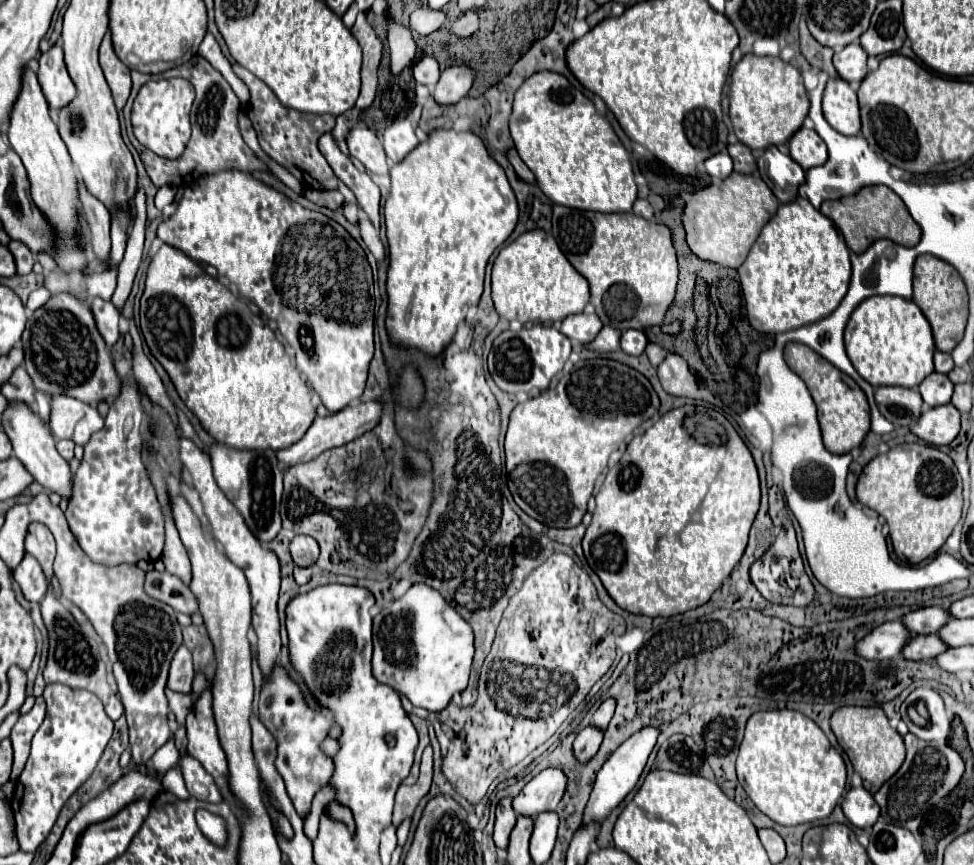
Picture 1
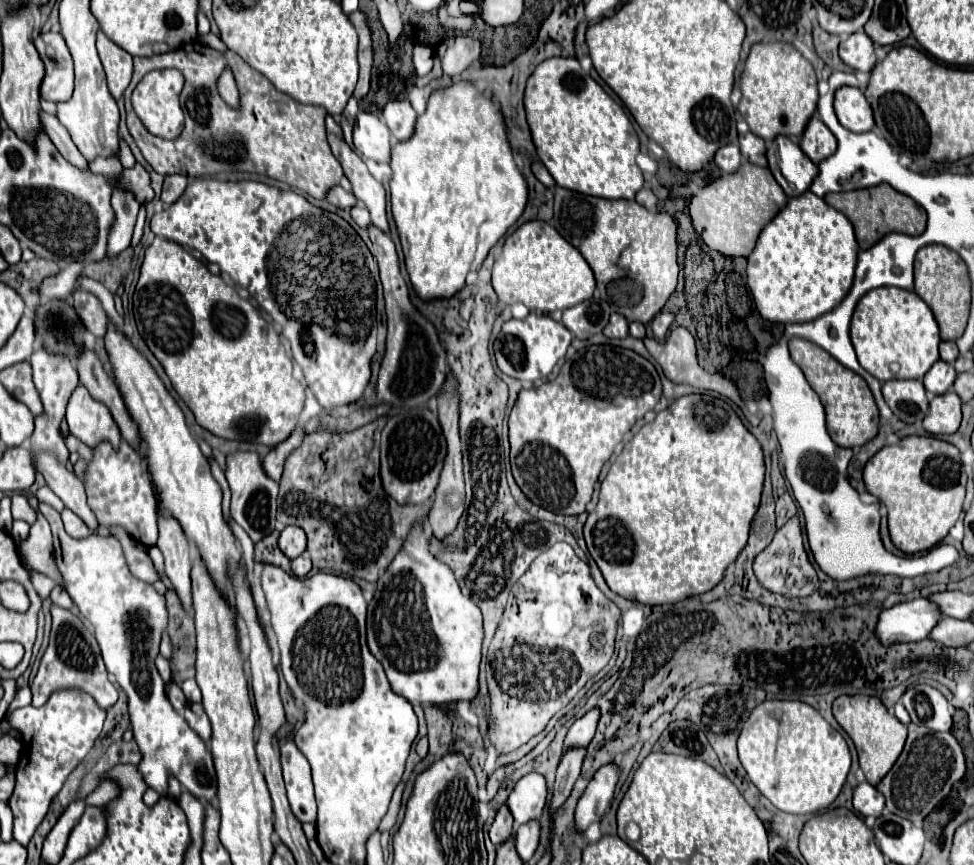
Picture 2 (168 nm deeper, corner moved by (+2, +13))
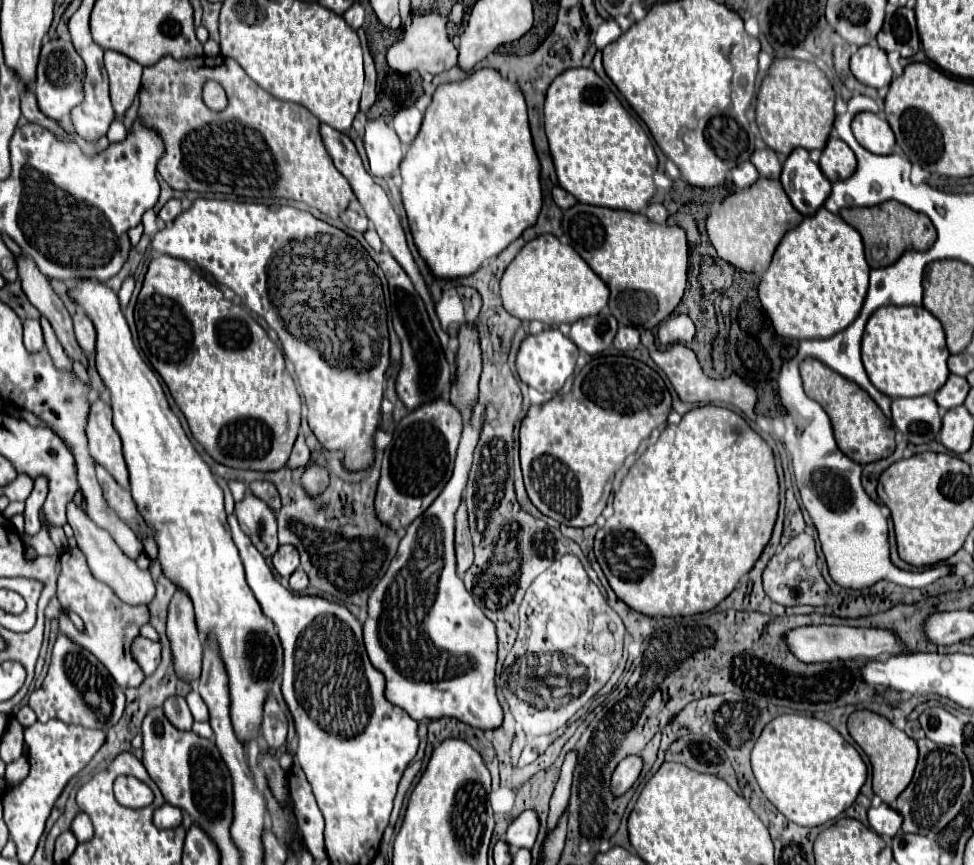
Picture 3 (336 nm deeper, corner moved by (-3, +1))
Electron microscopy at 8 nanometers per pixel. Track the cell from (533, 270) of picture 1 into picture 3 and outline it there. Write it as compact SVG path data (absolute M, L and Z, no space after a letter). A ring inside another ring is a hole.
M540 235L528 241L508 265L500 283L500 295L510 315L558 327L560 323L598 315L608 305L610 291L570 245L562 245L554 235Z

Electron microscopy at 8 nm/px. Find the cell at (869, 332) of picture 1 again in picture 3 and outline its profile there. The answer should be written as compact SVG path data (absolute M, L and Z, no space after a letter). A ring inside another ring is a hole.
M880 307L872 313L866 323L862 337L862 363L870 381L888 397L914 397L914 395L934 395L948 379L948 361L950 353L946 347L946 337L940 321L930 315L924 307Z

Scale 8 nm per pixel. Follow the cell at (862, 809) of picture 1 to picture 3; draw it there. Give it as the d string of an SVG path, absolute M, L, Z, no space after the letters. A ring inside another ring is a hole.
M882 803L880 807L870 807L868 811L868 821L872 825L872 829L880 835L888 835L894 837L900 831L902 825L902 815L898 811L894 811L890 805Z

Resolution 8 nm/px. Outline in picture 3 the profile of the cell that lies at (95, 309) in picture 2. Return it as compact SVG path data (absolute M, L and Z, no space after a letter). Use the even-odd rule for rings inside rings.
M76 311L72 315L72 319L74 319L74 333L76 333L78 345L82 347L84 353L94 353L94 341L96 341L96 337L94 337L94 325L92 325L92 321L82 311Z

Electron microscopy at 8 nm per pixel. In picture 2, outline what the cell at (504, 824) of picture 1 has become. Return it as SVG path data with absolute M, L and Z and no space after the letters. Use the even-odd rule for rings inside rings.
M501 805L501 809L497 811L497 817L489 829L489 837L491 837L493 845L501 845L503 841L509 839L511 833L513 833L513 815L507 805Z

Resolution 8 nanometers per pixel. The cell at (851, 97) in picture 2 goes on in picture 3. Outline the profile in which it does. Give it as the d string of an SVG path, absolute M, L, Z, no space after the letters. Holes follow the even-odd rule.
M876 113L856 115L852 123L852 131L858 143L876 155L890 155L896 145L896 139L888 121Z

